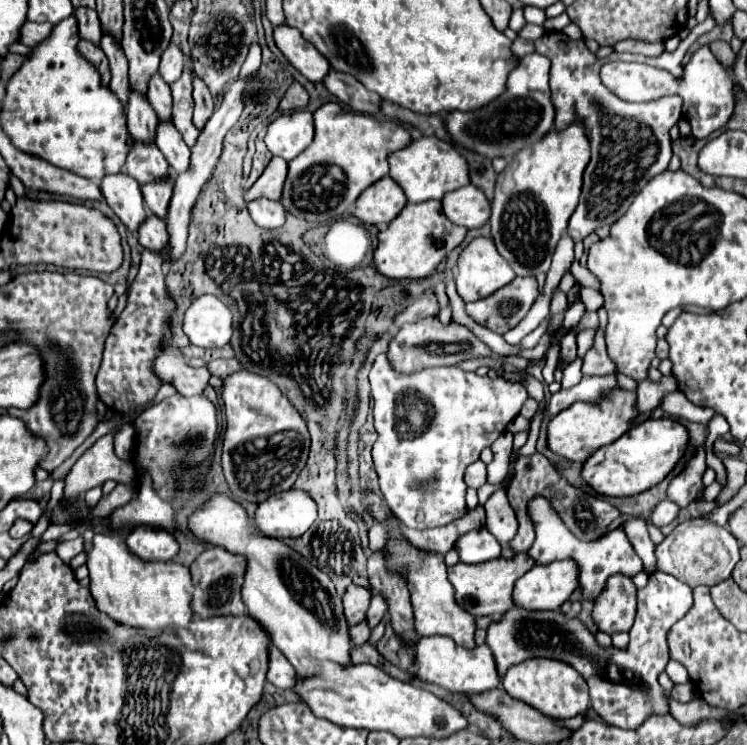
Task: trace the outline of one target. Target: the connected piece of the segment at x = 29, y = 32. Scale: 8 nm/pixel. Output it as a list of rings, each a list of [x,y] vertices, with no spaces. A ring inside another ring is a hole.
[[[27,21],[27,23],[23,23],[19,43],[27,45],[27,47],[35,47],[39,41],[43,41],[51,35],[51,29],[53,29],[53,25],[49,25],[49,23],[31,23],[31,21]]]

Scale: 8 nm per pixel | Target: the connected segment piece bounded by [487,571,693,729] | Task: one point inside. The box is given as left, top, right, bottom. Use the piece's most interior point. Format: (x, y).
(623, 686)

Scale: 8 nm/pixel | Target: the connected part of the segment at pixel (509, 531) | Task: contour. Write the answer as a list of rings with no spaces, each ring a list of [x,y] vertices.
[[[497,489],[485,503],[485,511],[487,511],[487,521],[485,527],[489,533],[493,533],[497,537],[497,541],[503,547],[503,557],[513,557],[515,553],[509,549],[509,541],[515,537],[517,533],[517,519],[515,513],[507,501],[505,491]]]

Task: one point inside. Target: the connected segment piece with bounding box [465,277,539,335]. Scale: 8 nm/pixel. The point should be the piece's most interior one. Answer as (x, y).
(501, 311)

